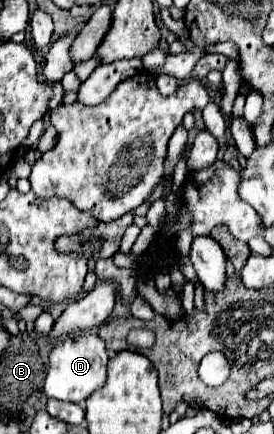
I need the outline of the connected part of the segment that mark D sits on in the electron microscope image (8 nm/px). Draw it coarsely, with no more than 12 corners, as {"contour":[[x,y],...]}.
{"contour":[[98,335],[68,337],[50,351],[44,393],[84,403],[106,383]]}

